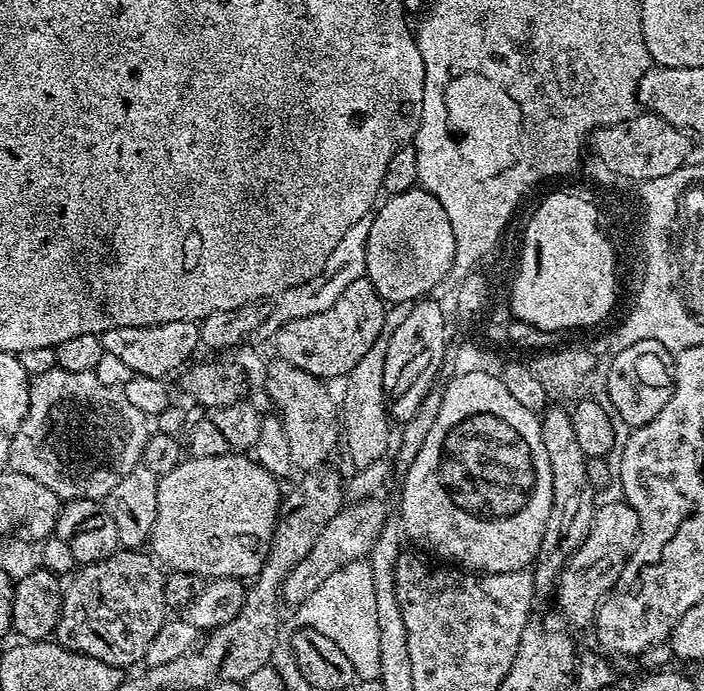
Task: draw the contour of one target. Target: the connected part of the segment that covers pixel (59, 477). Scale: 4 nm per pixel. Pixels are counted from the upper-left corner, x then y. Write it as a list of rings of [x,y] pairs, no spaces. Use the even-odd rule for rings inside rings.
[[[55,368],[54,370],[46,370],[46,374],[38,374],[31,377],[28,386],[28,409],[26,410],[26,418],[22,418],[22,426],[18,426],[18,434],[14,434],[14,438],[10,442],[10,454],[8,455],[8,468],[18,474],[26,474],[30,478],[34,478],[34,482],[42,482],[42,486],[46,486],[50,490],[54,490],[54,494],[58,494],[61,501],[70,500],[95,500],[103,501],[110,494],[110,490],[114,490],[114,486],[118,486],[118,482],[122,482],[122,478],[126,478],[126,474],[130,474],[130,470],[134,470],[141,463],[144,455],[144,447],[150,435],[149,417],[142,414],[142,410],[130,402],[130,398],[126,398],[123,387],[112,384],[103,384],[97,377],[97,373],[71,373],[69,370]]]

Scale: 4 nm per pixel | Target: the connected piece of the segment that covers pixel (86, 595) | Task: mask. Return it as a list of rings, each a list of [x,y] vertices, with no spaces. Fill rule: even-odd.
[[[117,550],[105,560],[83,565],[63,589],[55,639],[72,652],[98,658],[98,662],[106,662],[121,670],[128,670],[131,664],[139,665],[150,642],[154,642],[154,634],[158,634],[166,619],[164,578],[161,565],[144,550]]]

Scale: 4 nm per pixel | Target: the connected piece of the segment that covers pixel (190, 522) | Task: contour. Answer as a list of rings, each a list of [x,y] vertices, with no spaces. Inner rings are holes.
[[[229,454],[218,458],[184,458],[170,474],[158,480],[158,514],[150,552],[173,572],[192,572],[201,578],[234,578],[251,581],[262,570],[272,548],[272,535],[280,514],[282,491],[277,477],[251,455]]]

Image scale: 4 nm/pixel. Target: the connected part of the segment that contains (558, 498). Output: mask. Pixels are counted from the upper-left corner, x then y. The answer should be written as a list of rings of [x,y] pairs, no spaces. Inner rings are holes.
[[[564,406],[545,408],[540,416],[540,429],[546,454],[550,457],[552,505],[550,518],[546,521],[546,534],[542,534],[542,546],[538,550],[531,573],[534,586],[538,590],[544,590],[555,585],[568,559],[578,550],[578,546],[582,546],[597,508],[592,496],[594,491],[586,474],[586,457],[582,454],[574,435],[571,411]]]

